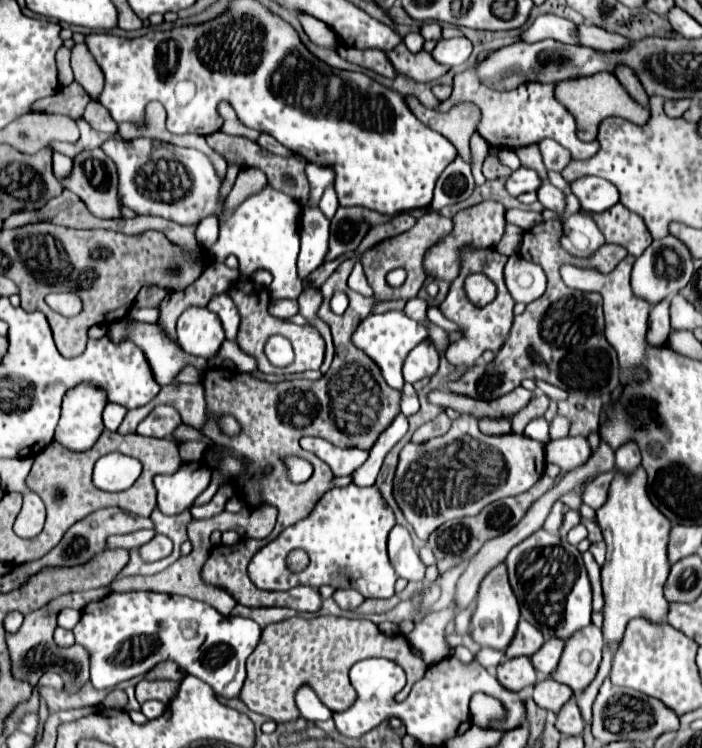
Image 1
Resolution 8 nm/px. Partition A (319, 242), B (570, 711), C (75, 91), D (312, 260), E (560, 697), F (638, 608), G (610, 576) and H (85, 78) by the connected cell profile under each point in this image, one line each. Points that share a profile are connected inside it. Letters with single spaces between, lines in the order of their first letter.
A D
B
C
E
F G
H

